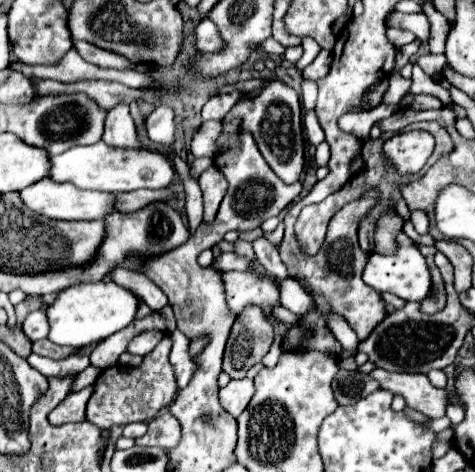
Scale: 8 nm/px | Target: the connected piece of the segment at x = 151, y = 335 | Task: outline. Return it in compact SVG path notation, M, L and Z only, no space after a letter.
M146 330L146 332L142 332L142 334L138 334L138 336L134 336L130 340L126 352L146 356L148 352L152 352L160 344L162 338L164 338L164 332L160 332L160 330Z

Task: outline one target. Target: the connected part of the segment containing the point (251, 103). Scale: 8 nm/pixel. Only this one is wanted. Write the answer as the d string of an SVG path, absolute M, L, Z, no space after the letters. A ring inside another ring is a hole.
M280 82L268 84L260 96L254 100L242 100L236 104L226 120L232 116L242 118L242 130L250 130L258 142L258 148L268 162L268 166L278 174L278 178L286 184L294 184L302 178L306 170L306 158L304 158L304 130L302 130L302 120L300 120L300 100L298 94Z

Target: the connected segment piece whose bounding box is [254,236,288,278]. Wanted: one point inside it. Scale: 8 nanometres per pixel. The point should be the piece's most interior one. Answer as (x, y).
(267, 254)

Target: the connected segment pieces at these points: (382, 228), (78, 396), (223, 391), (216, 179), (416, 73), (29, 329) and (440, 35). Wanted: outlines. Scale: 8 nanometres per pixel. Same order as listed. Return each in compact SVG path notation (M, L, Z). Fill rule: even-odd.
M388 210L388 212L382 212L378 222L376 222L376 246L374 246L374 252L376 254L390 254L396 250L396 234L402 231L404 224L403 218L400 214L394 214L394 210Z
M88 386L88 388L84 388L84 390L76 392L76 394L66 396L64 402L58 404L50 412L50 416L48 416L50 424L60 426L60 424L68 424L68 422L82 422L82 420L86 420L84 412L86 412L86 402L88 402L90 394L92 394L92 386Z
M250 378L230 380L228 386L220 388L220 404L234 418L238 418L244 412L252 396L254 396L254 382Z
M210 166L206 172L202 172L202 176L198 178L198 184L200 184L202 196L204 196L204 222L212 222L216 218L218 206L226 194L228 184L214 166Z
M414 64L412 69L412 86L410 86L410 90L408 90L408 94L420 94L420 92L424 92L424 94L432 94L432 96L438 96L442 102L446 102L446 98L450 98L450 92L446 90L446 88L440 88L438 84L434 84L422 69Z
M44 308L28 314L22 328L24 328L24 334L28 336L30 342L46 338L48 336L48 320L46 320L46 314L44 314Z
M424 4L424 12L430 22L430 40L428 40L430 54L442 54L446 36L450 32L450 24L440 12L436 12L436 8L432 4Z

